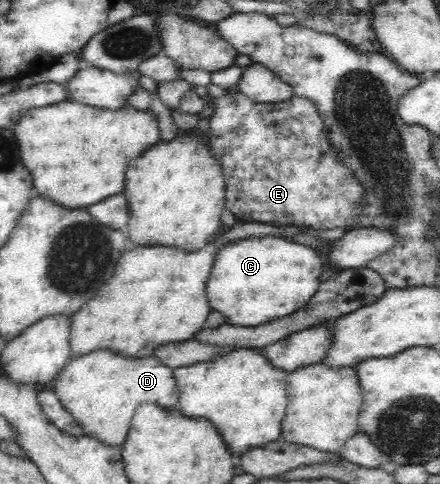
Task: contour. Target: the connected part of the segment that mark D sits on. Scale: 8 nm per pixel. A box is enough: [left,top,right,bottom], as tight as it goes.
[53,349,179,447]

